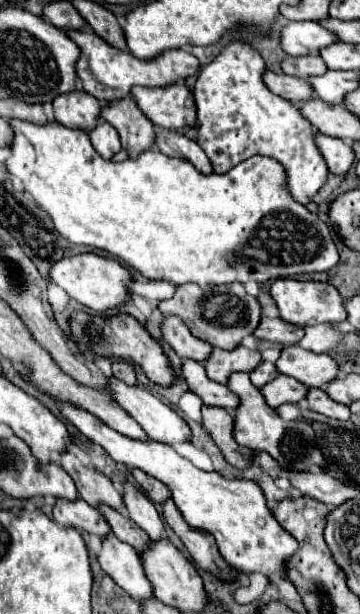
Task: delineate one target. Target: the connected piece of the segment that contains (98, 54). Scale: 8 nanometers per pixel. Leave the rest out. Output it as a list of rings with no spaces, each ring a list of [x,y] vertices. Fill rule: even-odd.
[[[70,31],[68,37],[80,47],[84,61],[88,63],[88,71],[94,77],[96,89],[88,91],[100,101],[120,101],[130,95],[132,87],[142,85],[142,87],[168,87],[178,83],[180,79],[188,79],[200,71],[200,61],[188,53],[188,51],[166,51],[162,57],[154,61],[142,61],[128,51],[120,51],[116,47],[110,47],[104,39],[94,35],[94,31]]]

